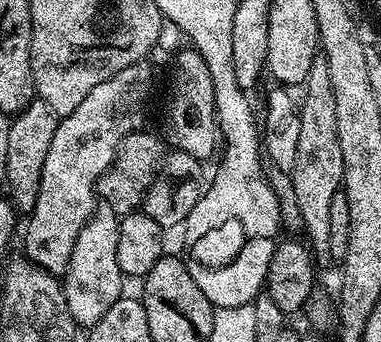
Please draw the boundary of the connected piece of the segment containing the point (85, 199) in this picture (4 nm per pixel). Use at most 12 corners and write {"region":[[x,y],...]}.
{"region":[[148,63],[59,118],[23,256],[63,275],[96,184],[152,93]]}

